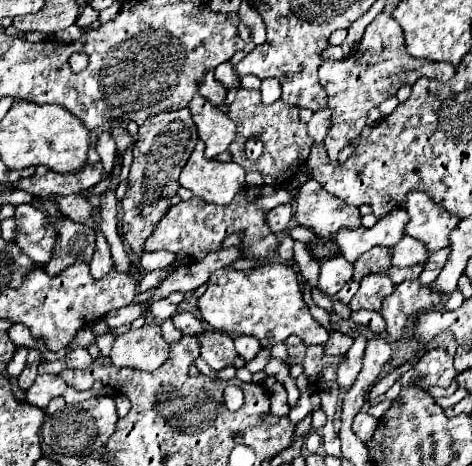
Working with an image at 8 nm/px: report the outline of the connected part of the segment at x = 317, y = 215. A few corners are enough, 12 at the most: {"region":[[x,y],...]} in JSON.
{"region":[[316,182],[302,184],[294,214],[298,224],[332,236],[360,226],[358,208]]}

